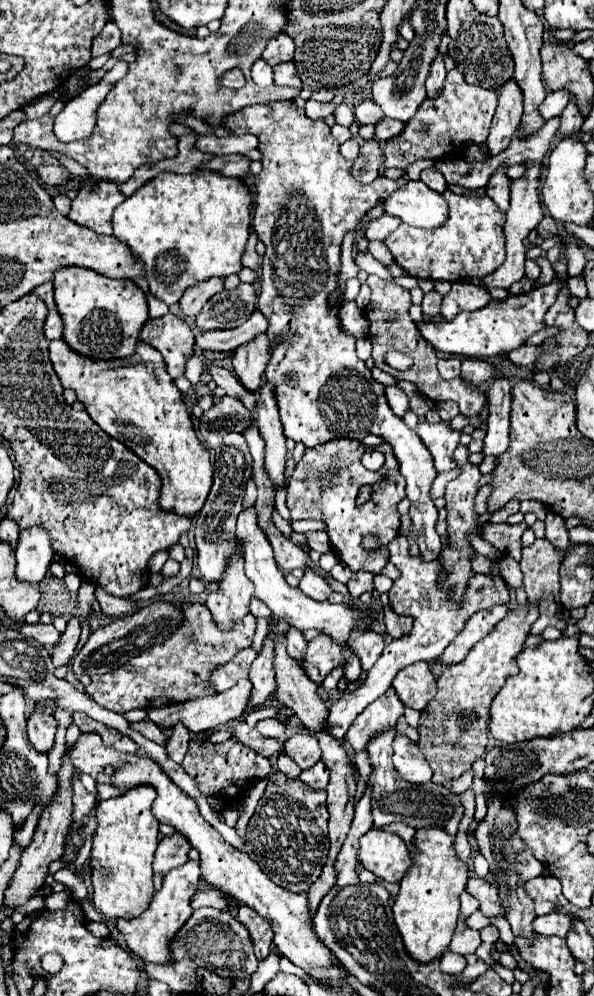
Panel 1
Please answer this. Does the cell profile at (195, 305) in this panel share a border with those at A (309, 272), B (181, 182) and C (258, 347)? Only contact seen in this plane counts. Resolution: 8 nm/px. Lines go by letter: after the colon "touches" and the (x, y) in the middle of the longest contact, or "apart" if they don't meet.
A: apart
B: touches (198, 283)
C: apart

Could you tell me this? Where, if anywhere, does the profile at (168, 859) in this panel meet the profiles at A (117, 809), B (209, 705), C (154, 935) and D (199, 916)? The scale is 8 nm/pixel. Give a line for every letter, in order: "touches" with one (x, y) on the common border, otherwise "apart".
A: touches (154, 857)
B: apart
C: touches (176, 867)
D: apart

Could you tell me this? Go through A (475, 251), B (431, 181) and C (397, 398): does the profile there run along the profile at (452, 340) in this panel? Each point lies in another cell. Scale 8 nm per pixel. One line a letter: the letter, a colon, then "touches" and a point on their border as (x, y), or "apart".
A: apart
B: apart
C: apart

